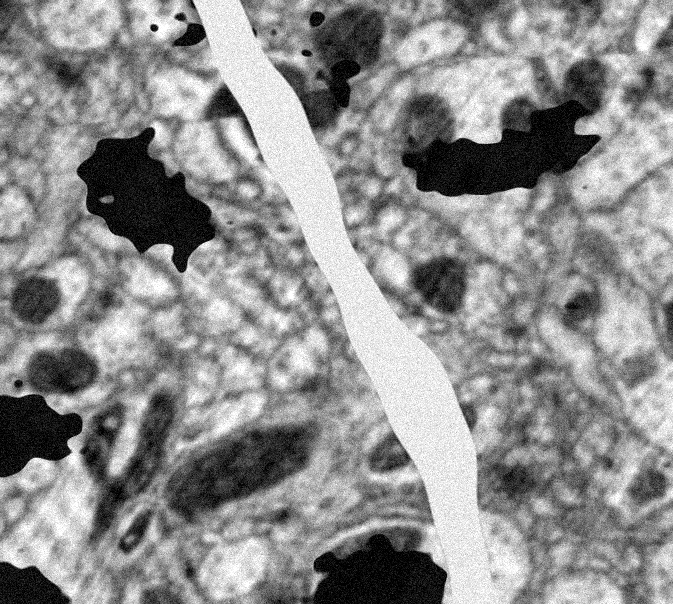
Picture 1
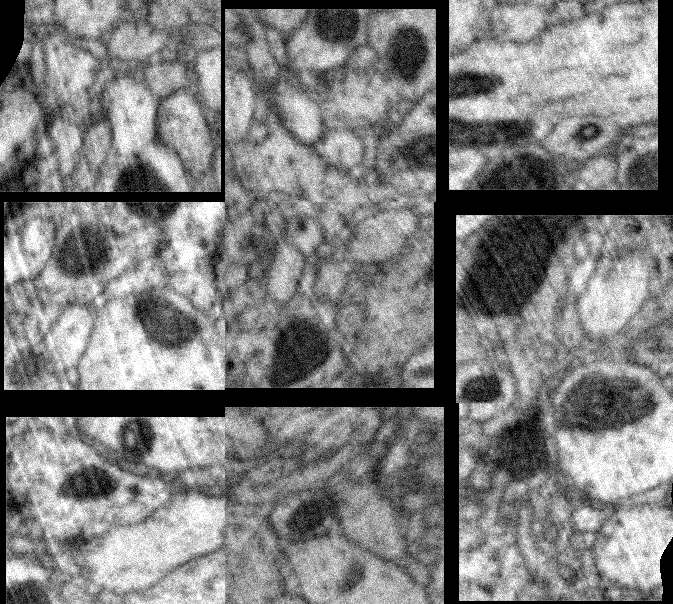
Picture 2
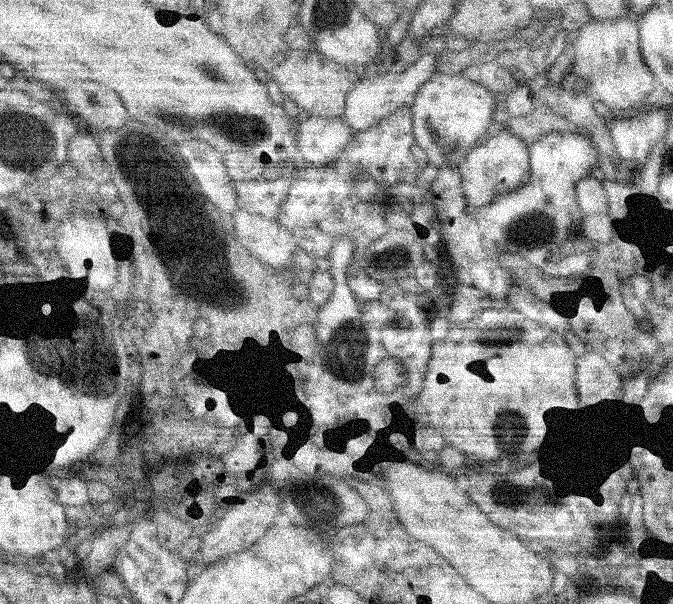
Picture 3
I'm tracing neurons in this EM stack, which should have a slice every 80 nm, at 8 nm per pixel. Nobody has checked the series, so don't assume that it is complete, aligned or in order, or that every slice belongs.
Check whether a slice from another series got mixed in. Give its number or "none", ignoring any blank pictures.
none

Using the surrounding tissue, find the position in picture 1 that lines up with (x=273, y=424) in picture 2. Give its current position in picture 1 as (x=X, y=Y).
(x=479, y=258)

